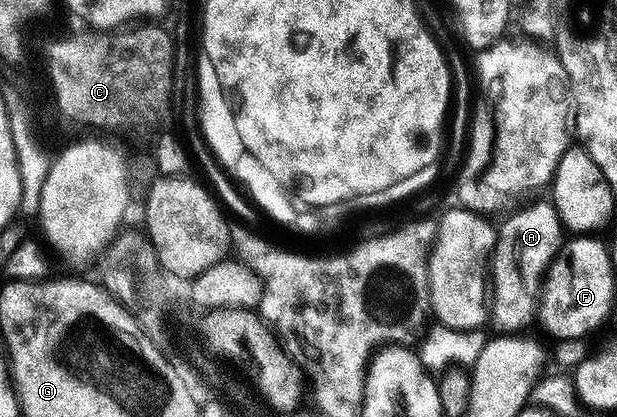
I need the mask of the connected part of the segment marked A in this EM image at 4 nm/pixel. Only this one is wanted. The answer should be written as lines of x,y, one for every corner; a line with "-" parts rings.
553,203
529,204
522,206
527,208
511,211
505,217
507,220
497,225
492,259
488,265
492,277
492,320
506,334
521,333
529,329
526,327
530,323
535,323
546,274
564,244
564,225

